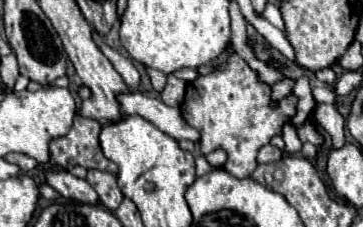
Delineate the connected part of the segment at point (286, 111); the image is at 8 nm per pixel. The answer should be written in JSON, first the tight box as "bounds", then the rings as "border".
{"bounds":[181,53,297,179],"border":[[[233,53],[223,63],[217,63],[213,73],[199,75],[187,85],[181,115],[201,133],[203,155],[215,149],[225,149],[229,155],[225,169],[233,177],[245,179],[257,167],[257,151],[267,145],[271,137],[281,135],[283,125],[291,123],[291,119],[297,115],[297,97],[291,93],[271,107],[271,87],[259,81],[257,71],[253,71],[237,53]]]}

